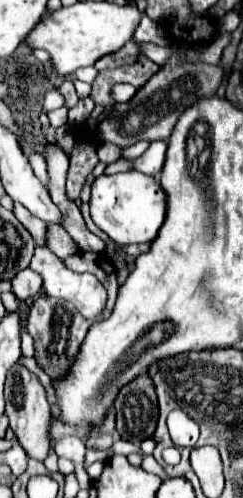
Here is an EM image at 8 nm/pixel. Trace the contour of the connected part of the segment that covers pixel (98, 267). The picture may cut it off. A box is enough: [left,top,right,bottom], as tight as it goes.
[63,251,119,317]

